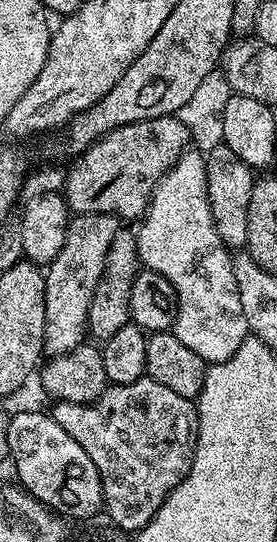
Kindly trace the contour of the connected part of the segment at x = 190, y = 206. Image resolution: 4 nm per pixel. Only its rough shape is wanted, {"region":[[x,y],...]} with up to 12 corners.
{"region":[[186,150],[135,228],[175,286],[171,331],[206,365],[250,339],[215,230],[205,157]]}

